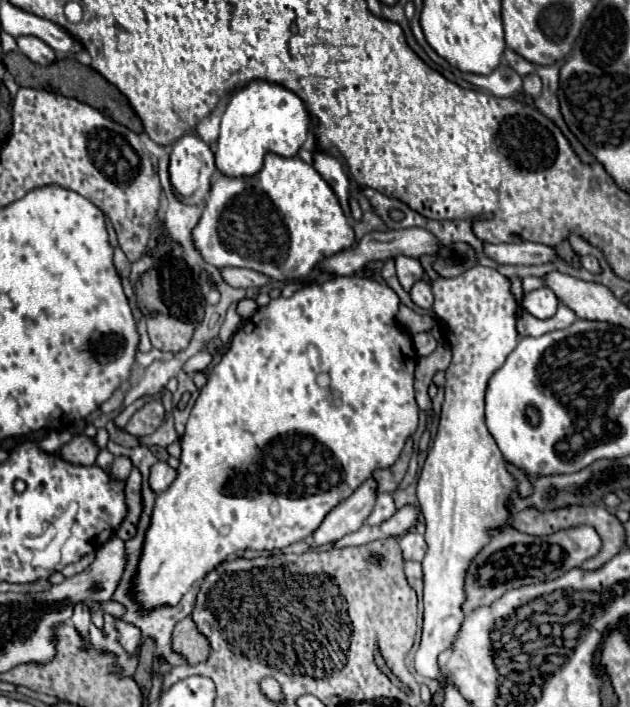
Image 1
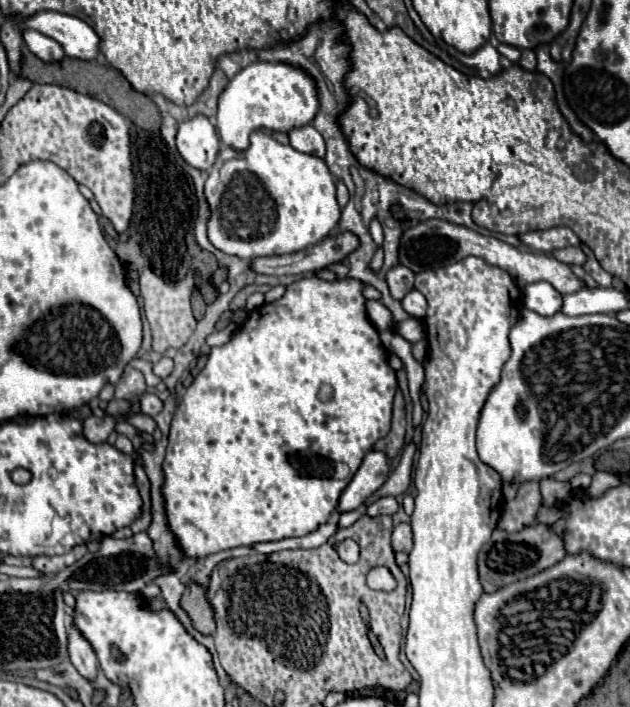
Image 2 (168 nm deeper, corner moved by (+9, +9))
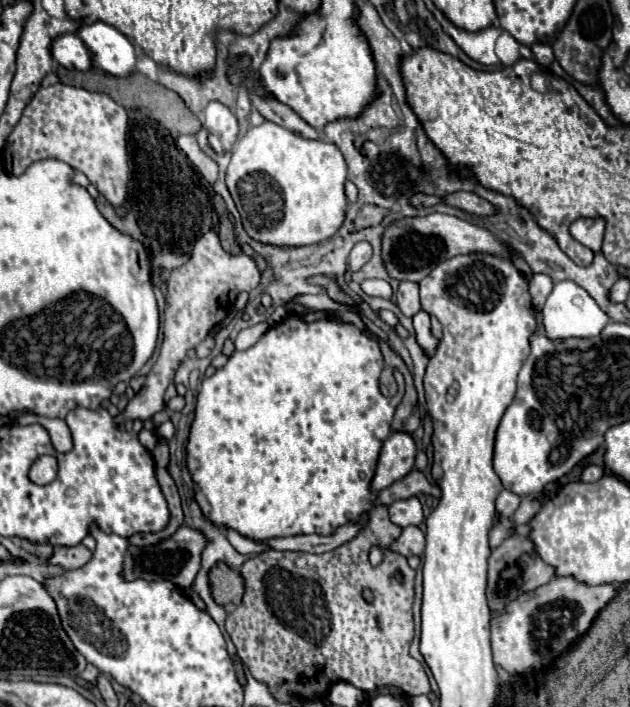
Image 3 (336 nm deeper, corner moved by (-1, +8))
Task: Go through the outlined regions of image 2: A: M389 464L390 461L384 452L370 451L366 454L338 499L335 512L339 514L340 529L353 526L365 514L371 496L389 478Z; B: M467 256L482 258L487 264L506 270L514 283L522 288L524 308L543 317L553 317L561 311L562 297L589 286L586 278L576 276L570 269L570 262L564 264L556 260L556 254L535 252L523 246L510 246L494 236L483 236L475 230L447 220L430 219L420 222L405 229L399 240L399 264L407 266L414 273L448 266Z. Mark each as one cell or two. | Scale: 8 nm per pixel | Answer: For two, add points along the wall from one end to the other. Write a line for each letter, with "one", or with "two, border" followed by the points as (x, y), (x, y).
A: two, border (366, 503), (364, 502), (356, 509), (339, 515)
B: two, border (522, 288), (528, 283), (544, 280), (563, 296)

